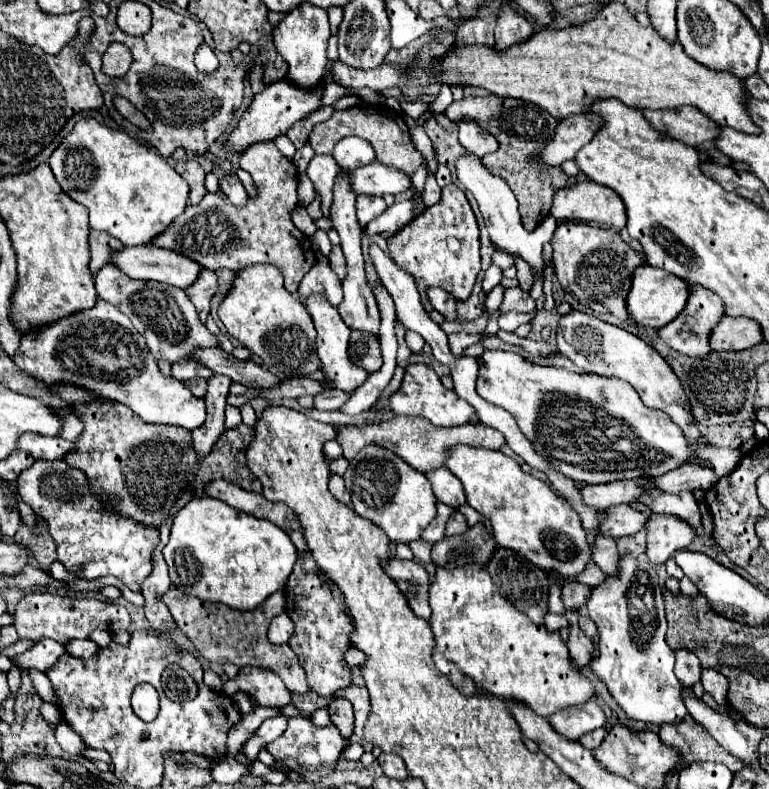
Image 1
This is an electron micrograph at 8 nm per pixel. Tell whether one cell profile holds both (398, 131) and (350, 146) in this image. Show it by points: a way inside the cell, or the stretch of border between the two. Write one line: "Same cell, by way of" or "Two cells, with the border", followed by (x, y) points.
Two cells, with the border (332, 154), (335, 145), (340, 140), (343, 140), (345, 137), (348, 136), (357, 136), (371, 143), (376, 153), (376, 160)

